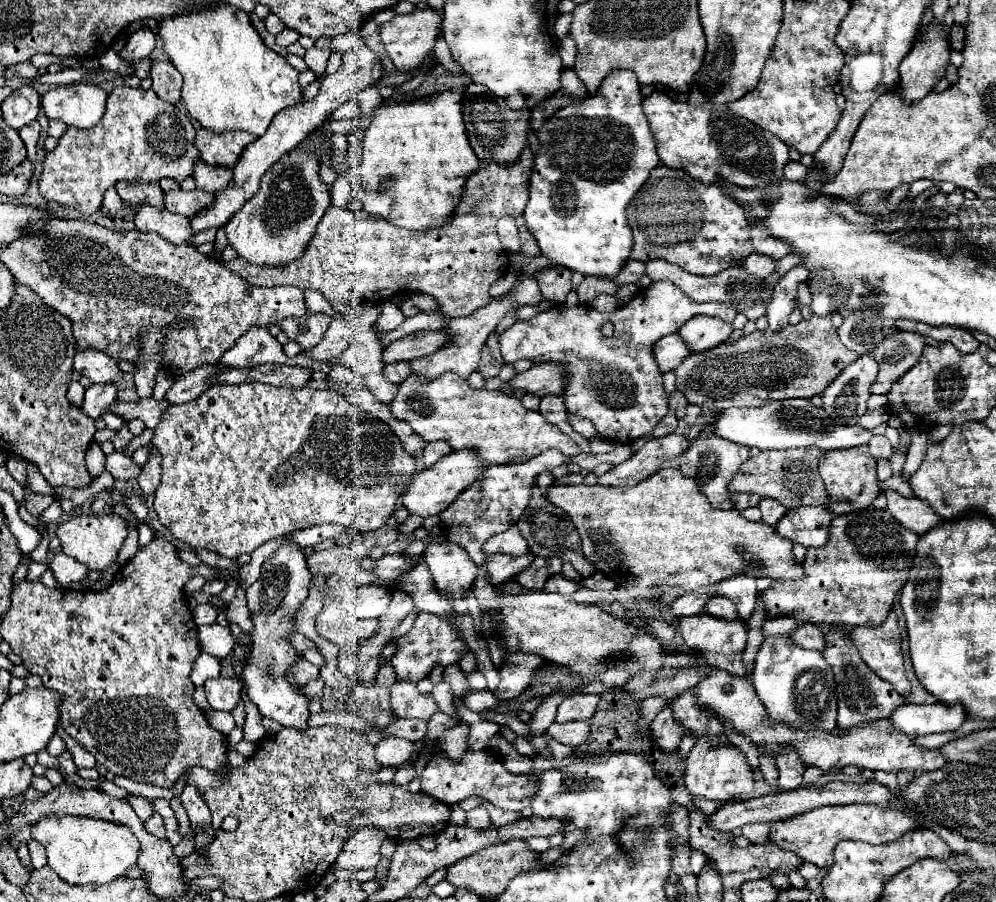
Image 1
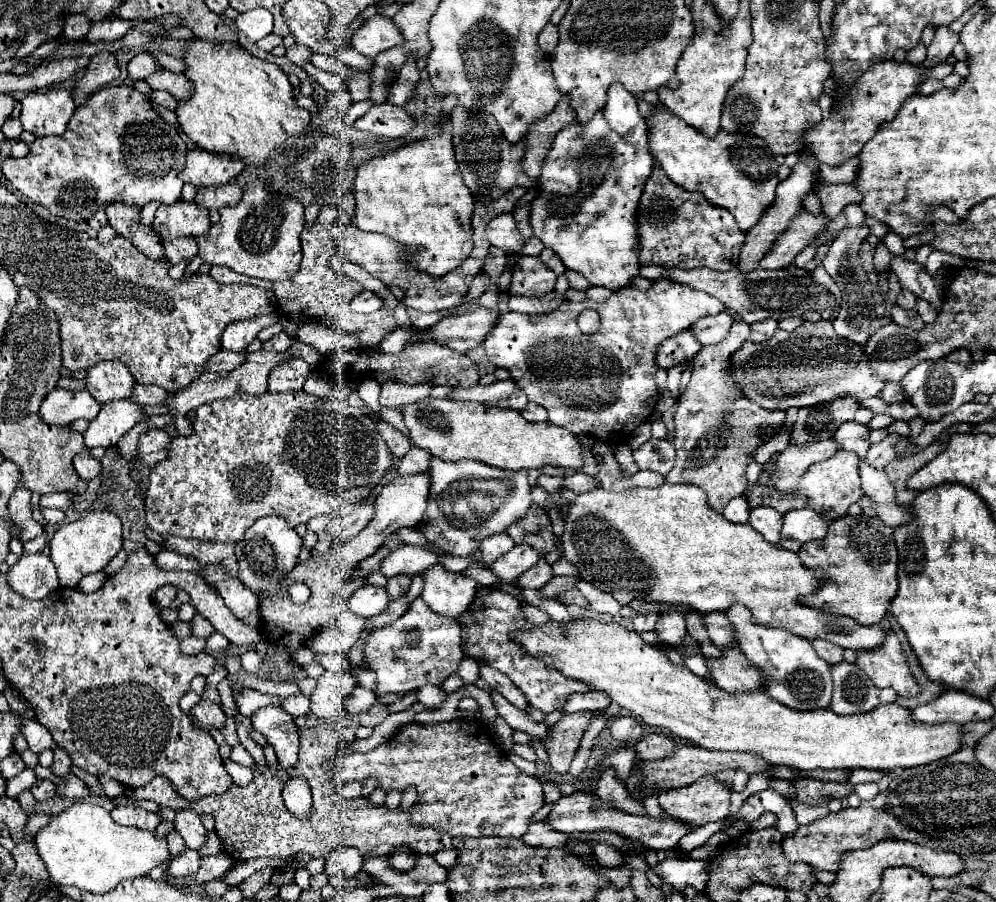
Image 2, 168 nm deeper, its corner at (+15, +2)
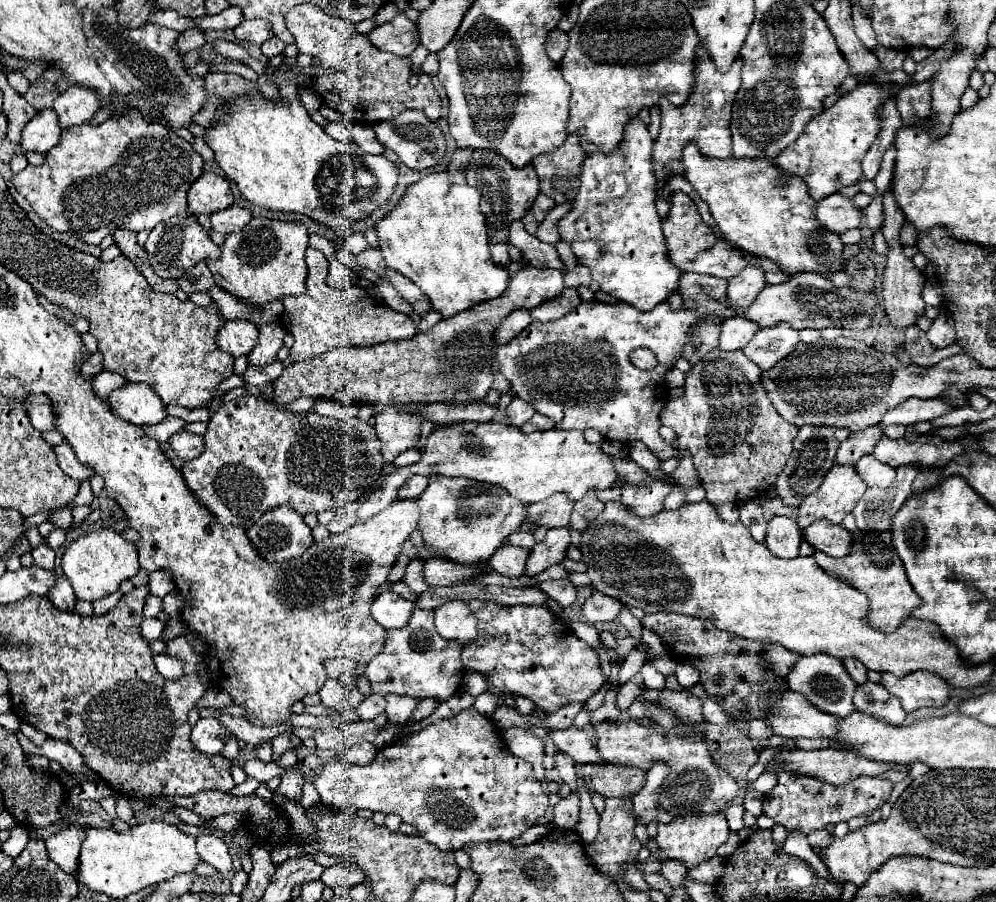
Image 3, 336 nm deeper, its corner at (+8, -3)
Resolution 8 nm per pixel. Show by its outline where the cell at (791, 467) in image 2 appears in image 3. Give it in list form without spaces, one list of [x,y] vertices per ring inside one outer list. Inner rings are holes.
[[[877,426],[859,430],[859,432],[851,432],[849,438],[839,444],[837,462],[839,464],[855,464],[863,454],[871,452],[871,448],[875,446],[875,440],[879,436],[883,436],[883,432]]]

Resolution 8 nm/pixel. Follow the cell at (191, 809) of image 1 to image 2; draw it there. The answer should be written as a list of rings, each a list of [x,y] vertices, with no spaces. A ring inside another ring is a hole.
[[[190,809],[176,811],[176,831],[182,835],[186,845],[198,851],[206,843],[206,827],[202,825],[198,813]]]

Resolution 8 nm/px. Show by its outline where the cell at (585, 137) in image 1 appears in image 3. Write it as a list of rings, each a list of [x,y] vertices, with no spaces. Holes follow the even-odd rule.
[[[639,116],[625,124],[621,142],[609,152],[585,156],[579,172],[579,192],[571,210],[557,222],[561,240],[567,242],[579,264],[591,270],[591,280],[613,298],[641,312],[669,298],[679,288],[679,270],[667,260],[661,220],[655,210],[657,176],[653,170],[653,138]]]

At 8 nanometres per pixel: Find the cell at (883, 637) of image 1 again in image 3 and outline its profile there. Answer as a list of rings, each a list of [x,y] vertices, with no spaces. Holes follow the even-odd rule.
[[[889,672],[881,674],[881,684],[901,700],[905,712],[925,706],[943,706],[947,702],[947,682],[933,672],[911,672],[903,678],[891,676]]]

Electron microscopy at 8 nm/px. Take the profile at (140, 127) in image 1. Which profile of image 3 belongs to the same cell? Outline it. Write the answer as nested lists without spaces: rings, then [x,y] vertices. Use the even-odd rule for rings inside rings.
[[[127,110],[121,116],[111,116],[103,124],[79,124],[63,128],[61,142],[51,148],[41,166],[27,164],[25,170],[13,174],[11,182],[19,194],[23,194],[33,210],[59,232],[69,232],[87,244],[99,244],[103,236],[113,234],[117,228],[133,232],[153,230],[155,224],[169,220],[171,216],[189,216],[187,212],[187,188],[203,172],[203,158],[177,136],[171,128],[161,124],[149,124],[141,118],[139,110]]]

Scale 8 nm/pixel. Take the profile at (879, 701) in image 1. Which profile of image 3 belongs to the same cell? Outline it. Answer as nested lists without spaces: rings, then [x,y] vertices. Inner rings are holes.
[[[863,682],[855,688],[855,710],[885,720],[889,724],[903,724],[905,710],[899,704],[897,696],[891,696],[883,684],[877,682]]]

